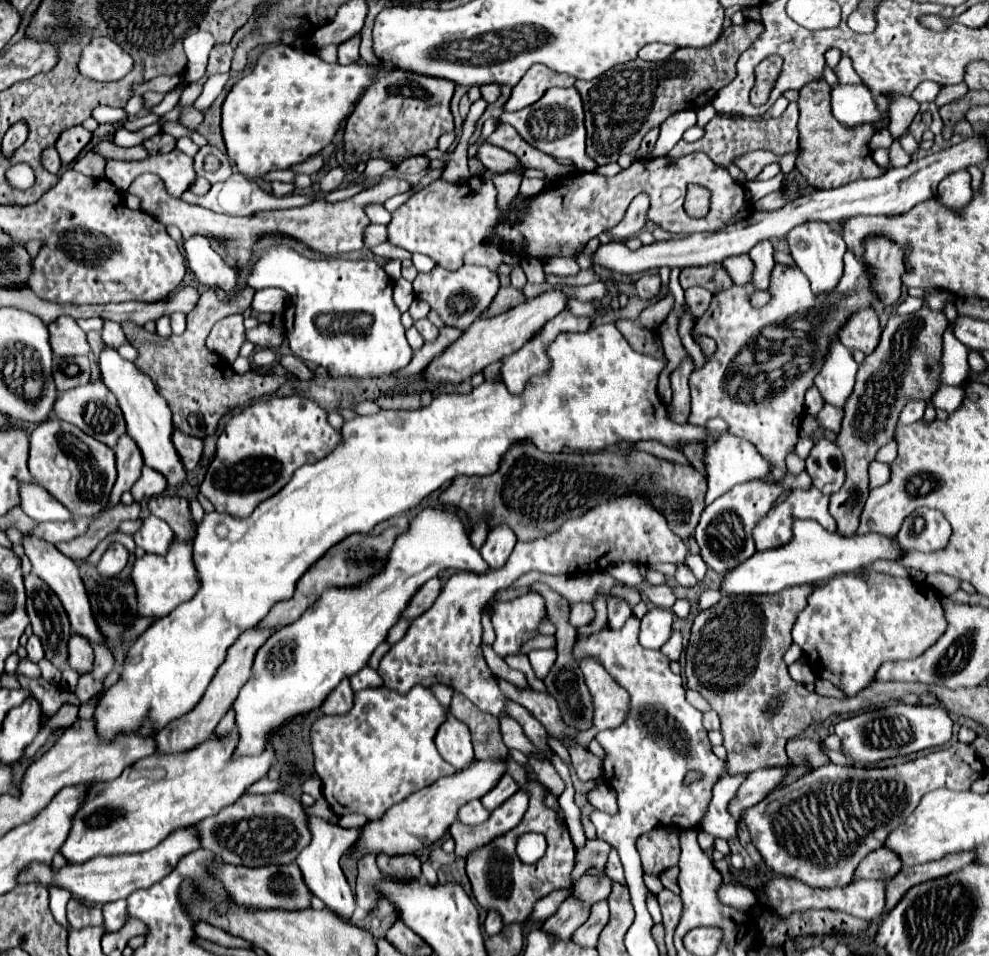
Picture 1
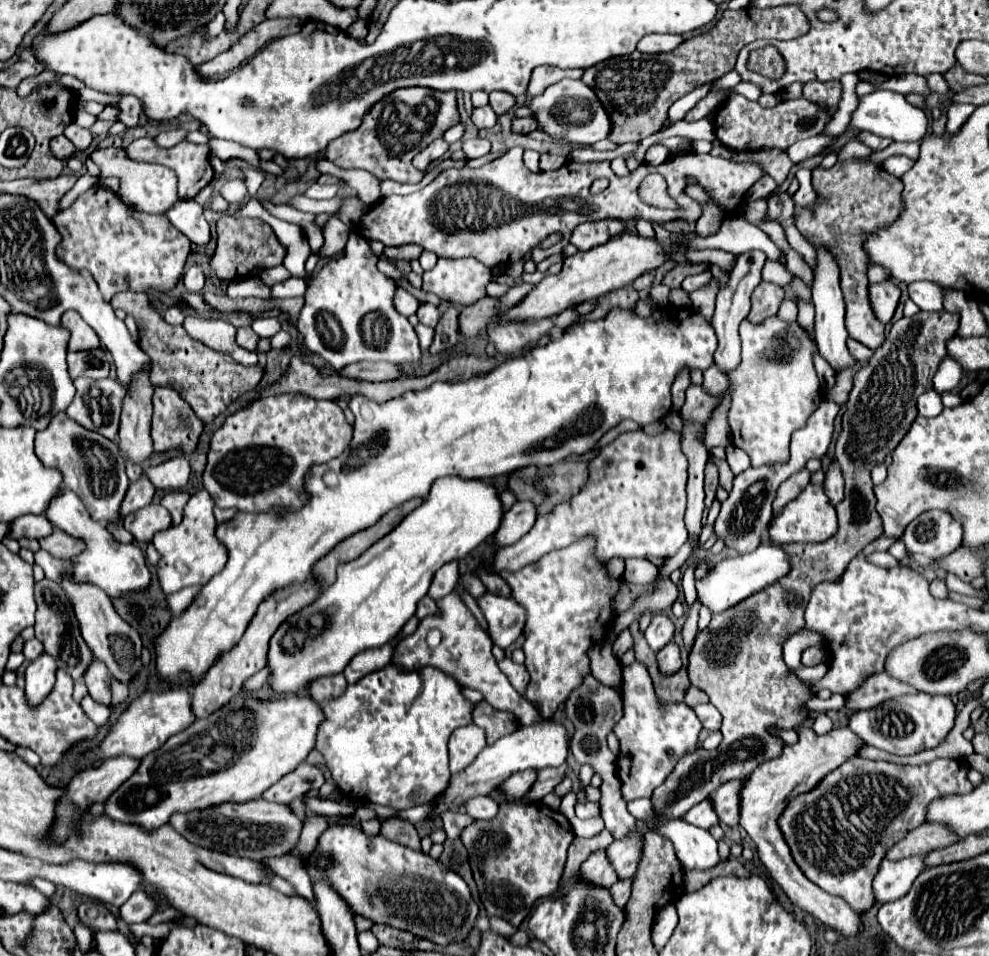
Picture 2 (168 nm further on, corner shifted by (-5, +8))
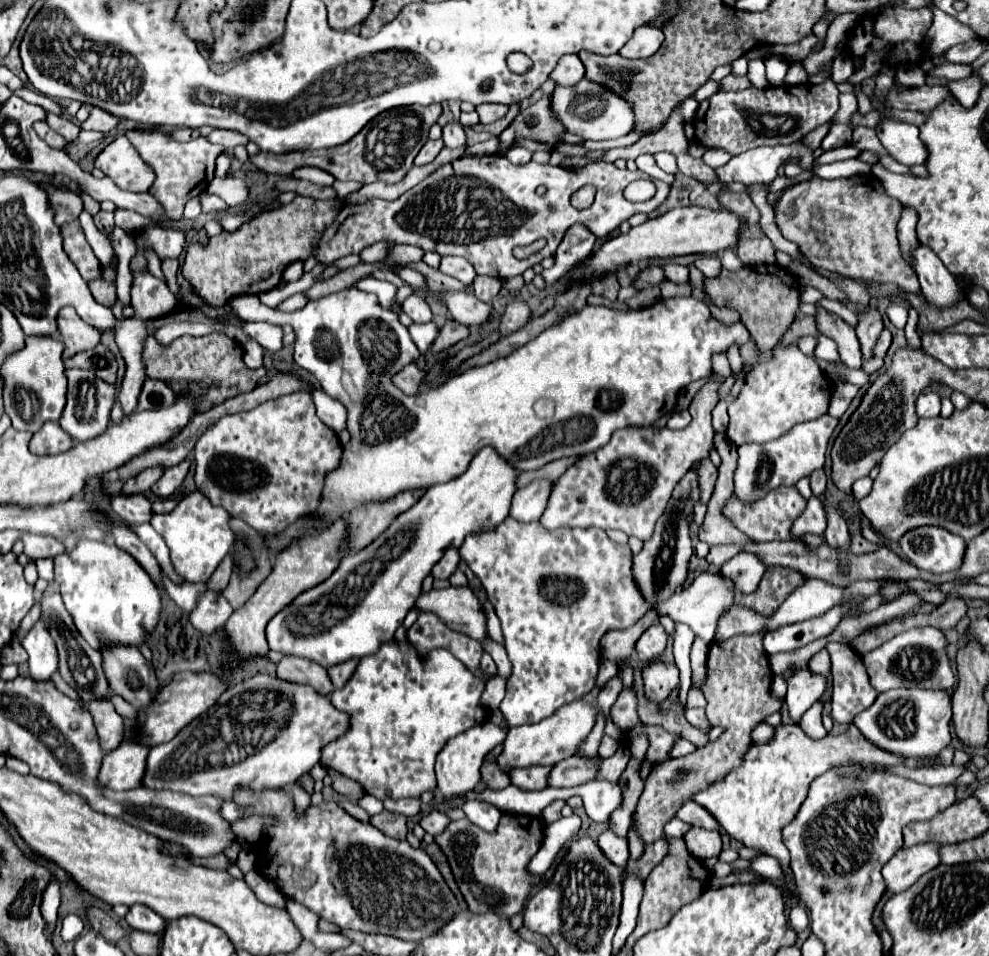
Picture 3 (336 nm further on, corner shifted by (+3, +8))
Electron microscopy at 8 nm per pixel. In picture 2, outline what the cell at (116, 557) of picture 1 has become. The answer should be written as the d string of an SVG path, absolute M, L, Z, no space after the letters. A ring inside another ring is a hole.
M63 489L49 505L45 517L61 531L73 535L75 539L81 539L85 543L85 551L71 559L71 581L73 583L93 583L101 587L111 599L119 599L121 595L129 595L131 591L147 591L151 585L151 571L145 563L143 551L135 545L123 545L113 539L113 535L107 531L103 523L97 523L89 517L85 505L73 491Z

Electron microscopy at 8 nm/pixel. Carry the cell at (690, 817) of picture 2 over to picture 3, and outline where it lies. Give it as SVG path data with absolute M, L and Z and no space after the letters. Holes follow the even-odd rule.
M673 817L667 825L665 825L665 835L673 835L673 837L683 837L687 831L691 829L691 825L685 821L681 821L679 817Z

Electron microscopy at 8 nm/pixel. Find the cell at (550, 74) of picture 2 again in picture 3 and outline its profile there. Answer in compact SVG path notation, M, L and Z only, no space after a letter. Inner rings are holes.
M565 55L557 63L557 67L551 71L551 79L555 81L555 85L575 85L583 79L583 73L585 73L585 67L579 61L579 57Z

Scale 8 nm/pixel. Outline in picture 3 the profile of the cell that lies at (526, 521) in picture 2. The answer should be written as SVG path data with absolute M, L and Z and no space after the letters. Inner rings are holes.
M541 479L541 481L533 481L527 487L519 489L513 495L509 517L513 517L515 521L521 521L521 523L537 521L547 507L551 485L553 485L551 481Z

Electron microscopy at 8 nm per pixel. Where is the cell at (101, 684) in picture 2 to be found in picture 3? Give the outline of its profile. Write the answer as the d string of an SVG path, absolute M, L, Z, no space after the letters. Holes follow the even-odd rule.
M93 699L93 701L85 703L85 709L91 713L91 717L95 721L101 747L105 751L113 751L113 747L117 747L123 741L121 715L115 711L115 707L109 699Z

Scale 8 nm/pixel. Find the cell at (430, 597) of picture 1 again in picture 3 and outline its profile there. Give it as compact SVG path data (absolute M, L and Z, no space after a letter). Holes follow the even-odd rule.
M451 547L449 551L445 551L443 559L433 567L431 575L433 579L449 579L451 573L457 569L457 565L459 565L459 551Z

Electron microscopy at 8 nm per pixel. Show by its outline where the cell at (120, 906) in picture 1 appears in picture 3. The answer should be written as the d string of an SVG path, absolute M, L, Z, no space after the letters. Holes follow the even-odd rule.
M131 905L129 911L125 913L125 921L133 929L149 933L159 933L165 927L165 919L145 905Z

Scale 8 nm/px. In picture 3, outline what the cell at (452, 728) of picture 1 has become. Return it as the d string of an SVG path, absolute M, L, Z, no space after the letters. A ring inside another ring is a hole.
M483 723L477 725L473 729L467 729L463 733L459 733L457 737L449 739L443 747L443 751L437 755L437 763L435 763L435 771L437 771L437 783L439 783L439 791L445 797L453 797L459 795L463 791L469 791L473 787L477 787L481 783L481 775L479 775L479 767L483 757L501 743L501 739L505 739L505 729L493 725L493 723Z

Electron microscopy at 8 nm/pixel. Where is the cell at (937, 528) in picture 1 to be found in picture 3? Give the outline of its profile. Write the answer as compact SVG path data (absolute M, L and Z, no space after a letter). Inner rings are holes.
M923 525L907 531L899 545L911 563L931 573L957 569L965 551L965 539L933 525Z

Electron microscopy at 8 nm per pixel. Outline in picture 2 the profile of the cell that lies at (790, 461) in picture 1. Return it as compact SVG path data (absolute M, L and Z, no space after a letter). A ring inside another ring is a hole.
M803 469L803 471L799 471L799 473L791 475L785 483L781 483L781 487L779 487L779 491L777 491L777 497L775 497L775 501L773 501L773 519L783 511L783 507L785 507L789 501L793 501L793 499L809 485L809 481L811 481L811 473L809 473L807 469Z

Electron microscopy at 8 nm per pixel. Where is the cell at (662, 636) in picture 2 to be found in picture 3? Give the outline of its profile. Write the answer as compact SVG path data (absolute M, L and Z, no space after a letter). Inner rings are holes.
M653 623L637 641L635 645L635 651L637 651L637 657L641 661L651 661L655 657L659 657L663 653L667 645L667 633L663 629L663 625L659 623Z

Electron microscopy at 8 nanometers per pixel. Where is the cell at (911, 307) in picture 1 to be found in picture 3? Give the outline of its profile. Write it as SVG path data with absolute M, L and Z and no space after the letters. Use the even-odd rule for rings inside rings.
M893 303L893 305L887 309L887 315L889 315L889 319L891 319L891 323L893 323L895 327L899 327L899 329L905 327L905 323L907 323L907 309L905 309L905 305Z

